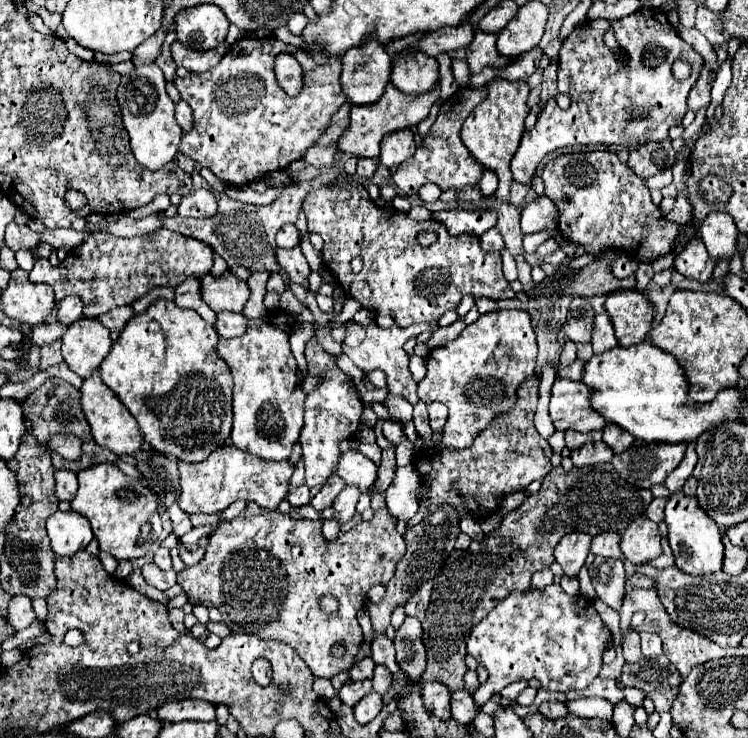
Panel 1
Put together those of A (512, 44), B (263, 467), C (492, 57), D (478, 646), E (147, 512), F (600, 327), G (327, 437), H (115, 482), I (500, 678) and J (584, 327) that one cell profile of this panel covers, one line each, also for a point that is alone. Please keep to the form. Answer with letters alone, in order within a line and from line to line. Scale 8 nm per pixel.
A
B
C
D I
E H
F
G
J

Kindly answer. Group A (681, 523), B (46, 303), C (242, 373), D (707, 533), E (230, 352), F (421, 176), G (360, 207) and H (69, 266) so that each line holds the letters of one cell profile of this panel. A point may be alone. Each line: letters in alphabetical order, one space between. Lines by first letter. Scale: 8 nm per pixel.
A D
B
C E
F
G
H

